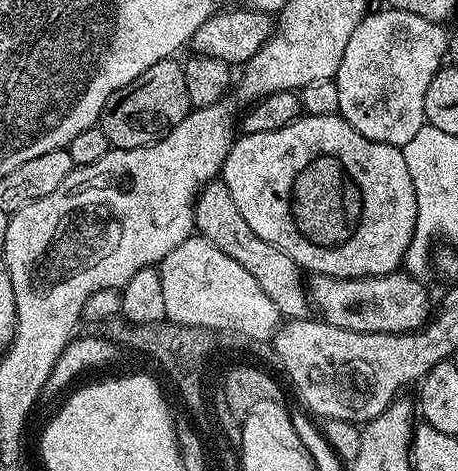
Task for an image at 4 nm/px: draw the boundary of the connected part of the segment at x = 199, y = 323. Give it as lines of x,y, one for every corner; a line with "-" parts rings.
194,235
160,262
166,318
179,325
232,331
253,340
272,342
283,324
276,303
255,281
247,267
239,267
231,255
223,255
207,238

